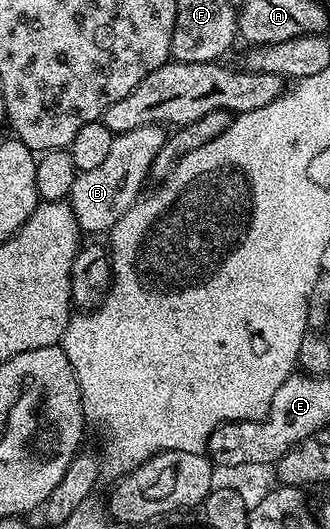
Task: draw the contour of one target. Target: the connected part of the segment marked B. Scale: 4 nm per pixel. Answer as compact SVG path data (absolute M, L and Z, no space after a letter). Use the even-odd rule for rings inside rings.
M143 125L134 127L134 131L115 134L106 160L90 171L77 172L70 204L76 222L85 234L107 234L114 227L114 223L118 223L118 219L126 215L129 207L141 196L145 188L144 181L149 180L148 172L154 163L154 155L162 151L165 136L166 129L163 125Z

